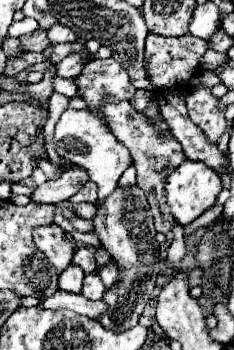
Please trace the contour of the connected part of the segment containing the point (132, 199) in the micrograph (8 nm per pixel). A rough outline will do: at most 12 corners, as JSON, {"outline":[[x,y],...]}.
{"outline":[[116,188],[94,234],[120,270],[96,320],[138,324],[162,272],[144,192]]}

